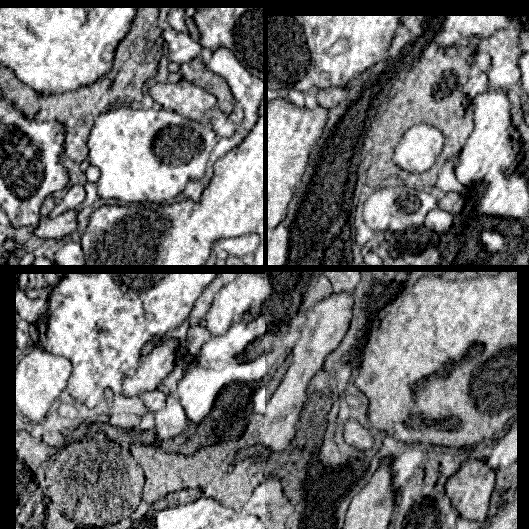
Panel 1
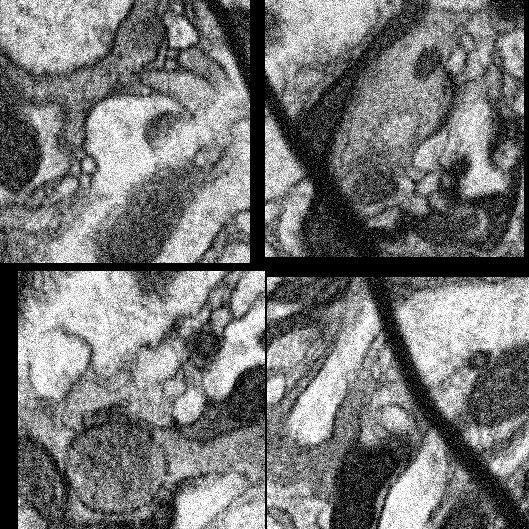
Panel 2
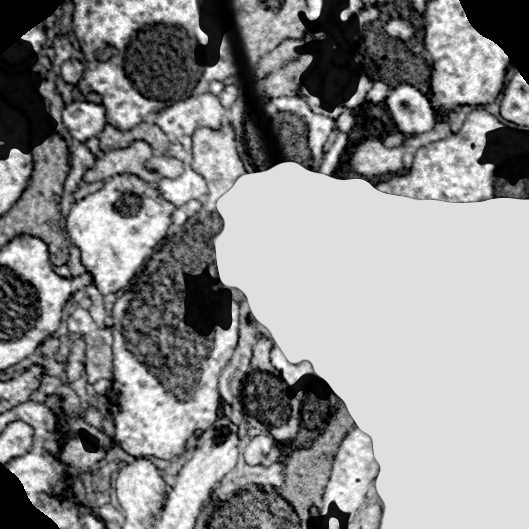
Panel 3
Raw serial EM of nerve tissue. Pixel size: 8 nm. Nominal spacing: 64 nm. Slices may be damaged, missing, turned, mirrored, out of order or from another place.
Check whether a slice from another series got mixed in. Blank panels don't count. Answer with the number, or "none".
none

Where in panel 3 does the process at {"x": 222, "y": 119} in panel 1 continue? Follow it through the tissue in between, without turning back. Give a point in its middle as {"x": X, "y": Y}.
{"x": 172, "y": 167}

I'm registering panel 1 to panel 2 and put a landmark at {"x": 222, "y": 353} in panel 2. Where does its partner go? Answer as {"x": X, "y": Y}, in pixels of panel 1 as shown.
{"x": 200, "y": 370}

